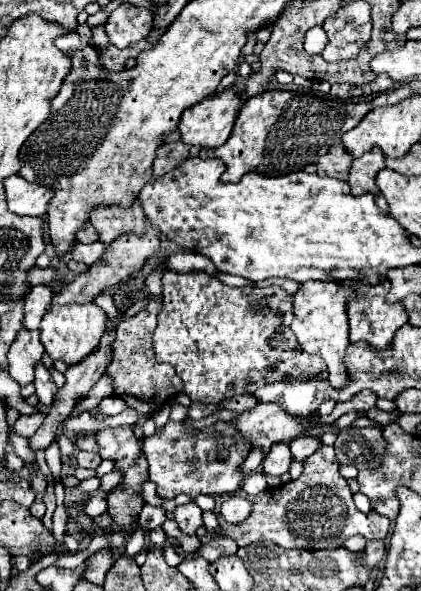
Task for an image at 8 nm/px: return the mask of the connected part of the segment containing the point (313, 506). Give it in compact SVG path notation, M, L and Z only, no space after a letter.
M321 446L311 458L307 458L301 478L281 484L277 488L267 488L259 496L245 498L253 502L253 512L243 524L235 528L229 528L229 524L219 514L219 508L225 498L217 498L217 506L213 508L213 512L219 526L207 536L203 536L203 542L211 542L215 538L231 538L237 542L237 546L249 546L253 542L273 542L283 548L333 550L353 534L361 534L369 540L385 540L389 534L391 522L387 518L379 516L377 512L363 514L355 508L349 484L339 474L339 462L335 458L333 446Z

